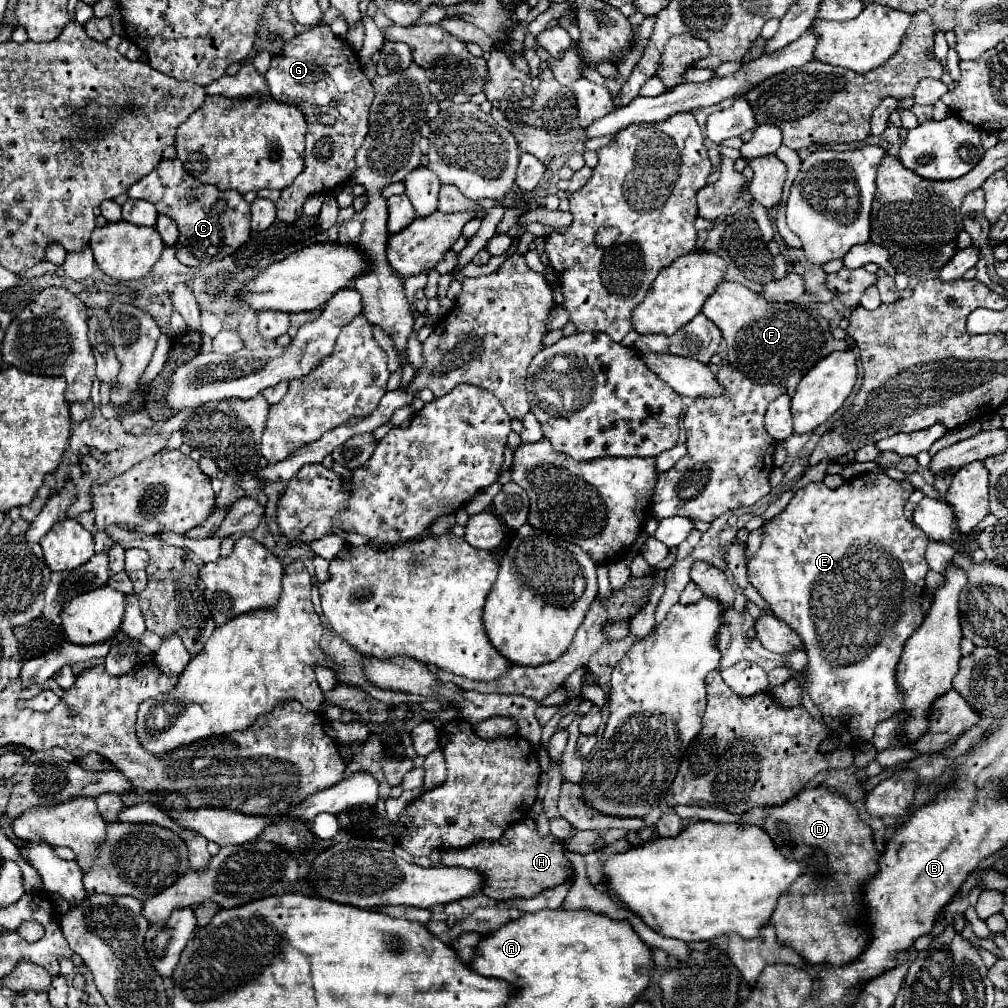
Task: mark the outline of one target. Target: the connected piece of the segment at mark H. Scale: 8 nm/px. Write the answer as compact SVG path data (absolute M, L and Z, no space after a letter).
M524 818L514 826L508 826L506 834L496 842L478 842L462 850L446 850L442 852L440 862L442 866L460 866L480 872L484 876L482 894L492 900L532 898L546 888L562 884L572 872L564 846L554 836L540 836L532 818Z

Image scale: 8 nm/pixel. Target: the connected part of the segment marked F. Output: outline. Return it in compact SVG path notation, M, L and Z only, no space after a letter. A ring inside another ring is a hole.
M722 280L714 294L704 302L702 314L720 328L724 340L728 342L726 360L730 364L754 382L784 384L790 396L802 376L816 362L830 352L848 350L846 340L832 338L828 322L814 308L766 302L760 294L738 282Z

